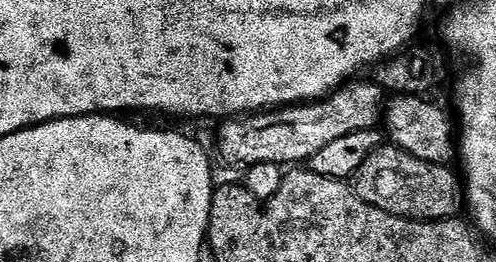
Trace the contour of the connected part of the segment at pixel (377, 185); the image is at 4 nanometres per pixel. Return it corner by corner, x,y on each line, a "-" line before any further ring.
385,144
366,156
366,164
354,176
354,189
363,202
390,212
390,216
411,218
414,222
439,222
441,218
457,217
460,206
462,210
462,182
452,168
448,164
418,160
410,152

